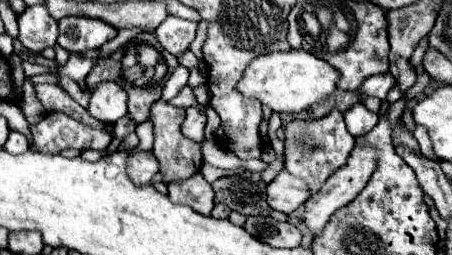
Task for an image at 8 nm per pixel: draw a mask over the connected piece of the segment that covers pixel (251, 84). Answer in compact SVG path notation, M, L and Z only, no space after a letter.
M288 50L288 52L270 52L254 58L244 70L242 80L238 82L238 92L248 98L260 100L264 106L270 106L274 112L302 112L322 100L326 100L338 82L338 72L324 60L312 56L306 50Z

